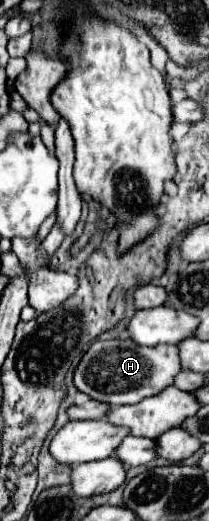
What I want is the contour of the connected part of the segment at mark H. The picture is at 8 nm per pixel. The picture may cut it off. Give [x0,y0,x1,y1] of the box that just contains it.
[72,339,180,407]

